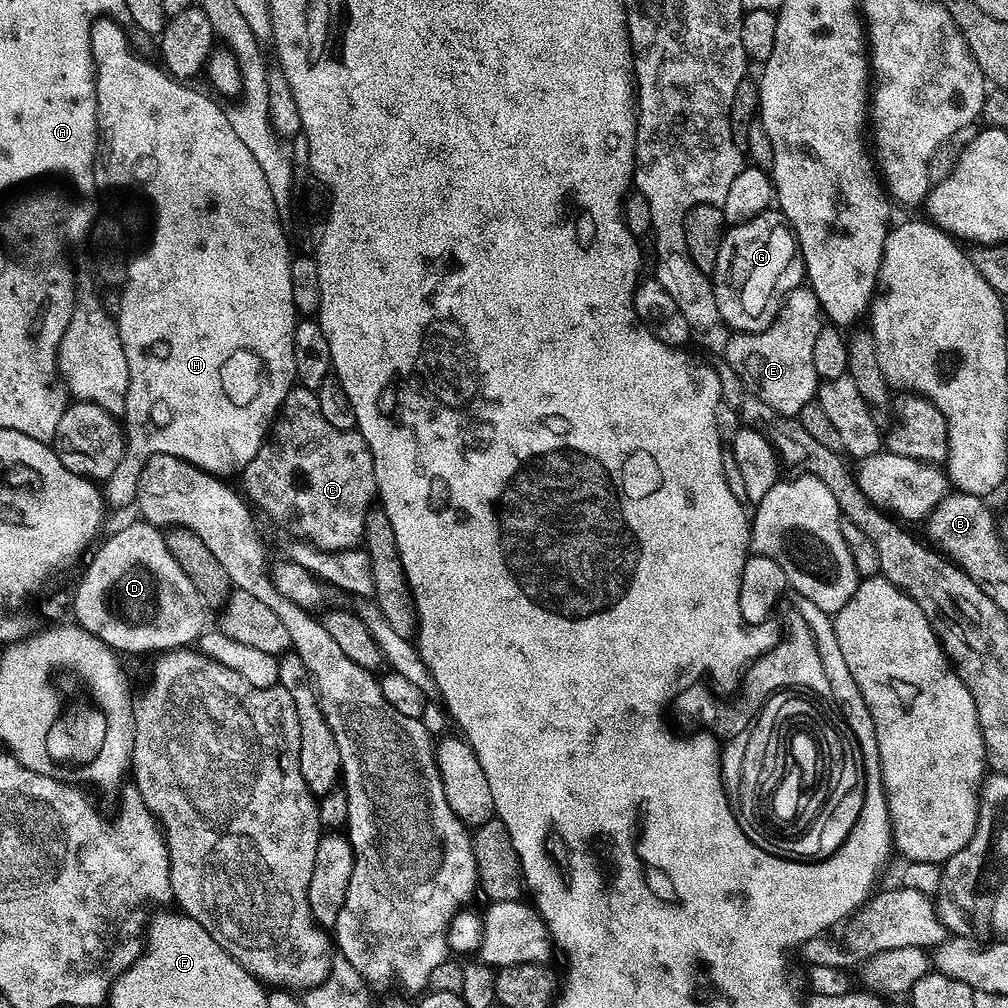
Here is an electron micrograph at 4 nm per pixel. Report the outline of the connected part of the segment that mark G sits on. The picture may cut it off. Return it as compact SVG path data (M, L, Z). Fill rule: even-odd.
M769 210L745 224L731 225L718 250L716 269L710 273L721 321L736 332L761 332L780 313L788 291L805 276L796 238L783 212Z

